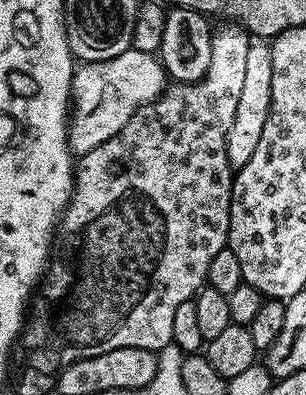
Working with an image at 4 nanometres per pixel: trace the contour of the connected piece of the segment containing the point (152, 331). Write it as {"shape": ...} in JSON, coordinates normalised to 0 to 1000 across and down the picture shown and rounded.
{"shape":[[[735,56],[719,63],[722,73],[696,81],[696,104],[690,106],[690,162],[676,167],[676,187],[663,187],[663,197],[634,213],[582,213],[556,210],[539,230],[490,263],[471,263],[444,289],[415,309],[415,319],[402,319],[402,329],[389,329],[389,339],[376,339],[363,349],[350,349],[350,359],[337,359],[324,370],[310,370],[310,380],[297,380],[281,395],[261,397],[248,408],[245,433],[239,438],[239,491],[232,514],[216,524],[206,544],[193,557],[193,585],[180,597],[180,618],[199,630],[190,633],[190,658],[157,671],[160,711],[134,729],[134,780],[98,777],[88,790],[88,808],[75,820],[75,871],[95,884],[82,891],[82,922],[121,952],[147,952],[183,944],[190,937],[216,932],[232,916],[245,916],[258,906],[297,906],[310,896],[350,896],[350,886],[402,886],[405,881],[451,881],[454,886],[493,886],[516,894],[529,881],[565,868],[565,823],[572,818],[572,775],[598,775],[598,765],[634,757],[660,729],[673,727],[683,704],[683,676],[690,673],[690,653],[703,653],[703,643],[716,643],[716,633],[729,633],[748,615],[748,524],[755,522],[755,501],[761,499],[761,448],[768,428],[742,410],[742,329],[755,329],[755,309],[768,309],[768,278],[781,268],[781,238],[794,228],[794,195],[801,195],[807,127],[820,109],[820,94],[810,81],[781,61]]]}

